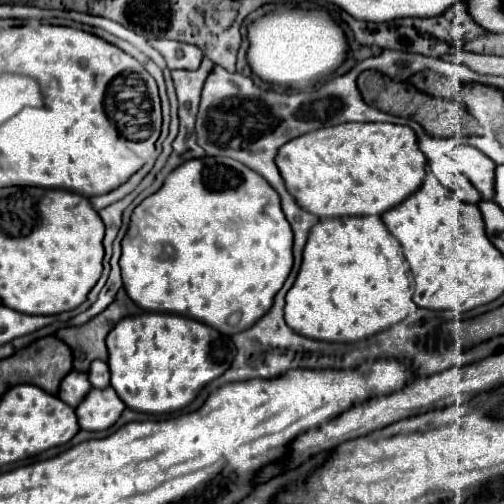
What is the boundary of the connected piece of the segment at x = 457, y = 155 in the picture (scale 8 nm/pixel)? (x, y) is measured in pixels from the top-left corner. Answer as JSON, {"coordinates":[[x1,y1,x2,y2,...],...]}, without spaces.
{"coordinates":[[454,138,444,140,444,142,454,142,450,158,460,164,462,174,472,182,472,186,476,186,482,200,492,200,494,198,494,168,496,168,496,164,474,146,470,152,468,144,456,144]]}

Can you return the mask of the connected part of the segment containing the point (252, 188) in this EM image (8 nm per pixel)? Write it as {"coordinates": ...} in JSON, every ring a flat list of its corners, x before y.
{"coordinates":[[204,156,192,162,184,162,180,166,180,170,172,170,172,174,168,174,164,186,144,198,132,212,132,220,128,226,128,232,122,240,122,258,120,258,120,268,122,268,122,282,124,288,128,292,128,296,146,312,172,312,172,314,180,314,180,316,188,316,194,320,200,320,216,330,220,330,222,334,238,334,242,330,248,330,256,320,260,320,272,306,272,298,276,296,276,292,280,290,280,286,284,284,284,280,288,278,290,270,292,270,292,228,280,208,280,196,278,192,254,170,250,170,248,166,232,160,232,158,224,158,224,156]]}

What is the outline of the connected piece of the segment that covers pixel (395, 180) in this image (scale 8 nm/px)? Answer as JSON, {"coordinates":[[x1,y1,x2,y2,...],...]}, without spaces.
{"coordinates":[[348,122,320,128,294,138,292,142,286,142,276,156,276,166,280,170,280,176,284,178,286,190,296,198,300,208,316,214,318,218,384,214,392,206,398,206,412,192,416,192,416,186,420,186,424,180,424,164,426,156,420,152,414,132,408,140,408,132,406,136,404,132,394,132,392,123]]}

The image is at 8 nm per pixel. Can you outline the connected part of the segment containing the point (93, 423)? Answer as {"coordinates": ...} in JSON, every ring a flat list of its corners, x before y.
{"coordinates":[[108,386,104,390,94,388,76,408,78,424,82,430,92,430,92,432,106,430,118,420,120,412,124,408,126,408,124,402,118,398,118,394,112,390,112,386]]}

